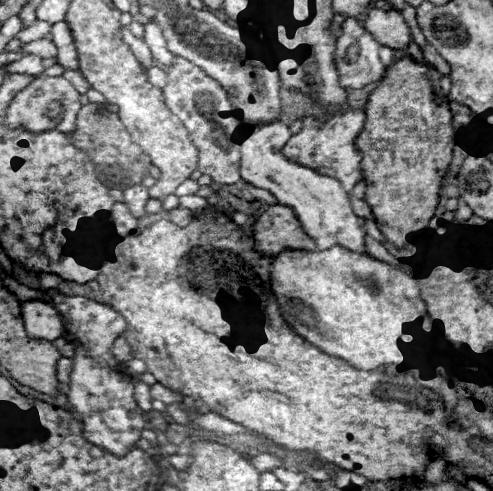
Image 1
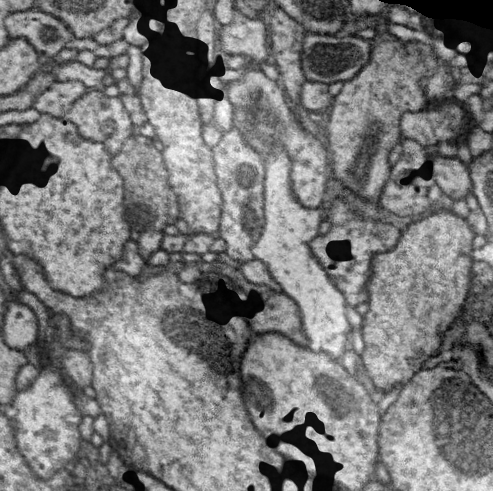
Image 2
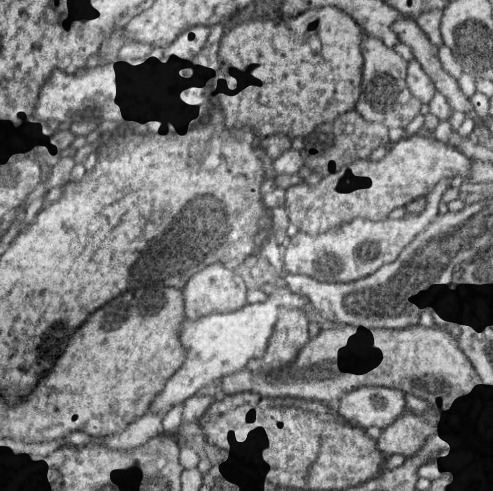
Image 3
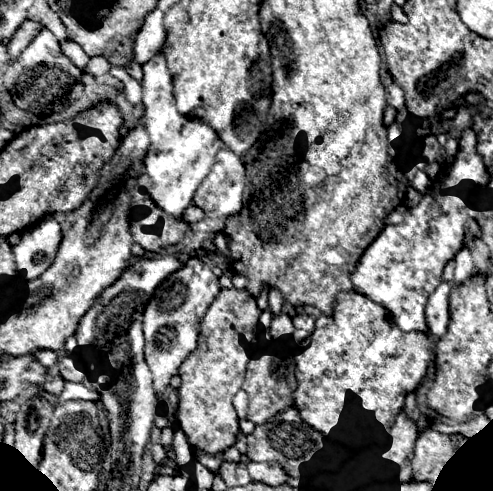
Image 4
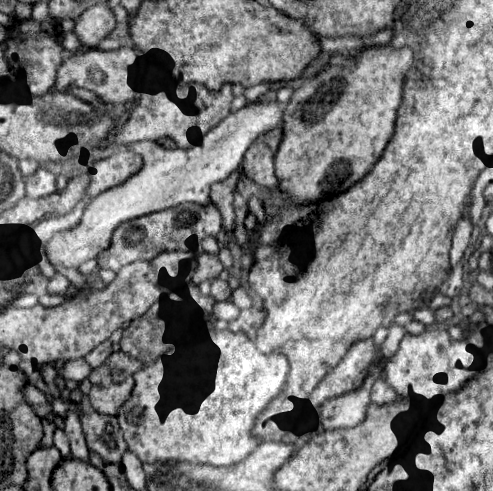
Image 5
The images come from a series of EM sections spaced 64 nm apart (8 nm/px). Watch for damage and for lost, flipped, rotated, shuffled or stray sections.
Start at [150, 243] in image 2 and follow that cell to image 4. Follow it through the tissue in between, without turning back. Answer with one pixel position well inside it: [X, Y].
[282, 327]

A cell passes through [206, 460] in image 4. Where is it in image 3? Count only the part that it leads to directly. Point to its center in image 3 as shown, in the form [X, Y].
[442, 133]

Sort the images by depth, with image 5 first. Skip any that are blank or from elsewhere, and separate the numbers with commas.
5, 2, 1, 3, 4

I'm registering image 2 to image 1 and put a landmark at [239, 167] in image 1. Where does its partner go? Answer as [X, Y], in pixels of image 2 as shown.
[257, 246]

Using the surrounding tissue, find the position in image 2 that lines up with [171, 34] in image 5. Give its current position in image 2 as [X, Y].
[429, 258]

